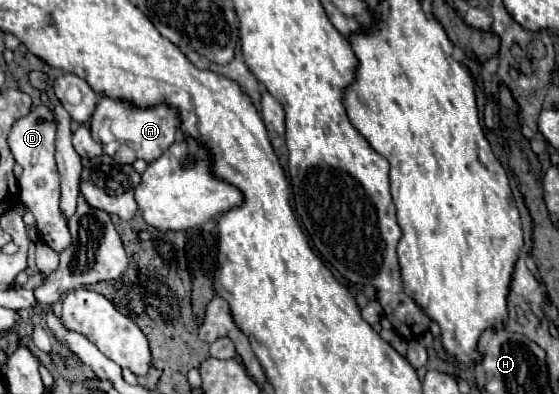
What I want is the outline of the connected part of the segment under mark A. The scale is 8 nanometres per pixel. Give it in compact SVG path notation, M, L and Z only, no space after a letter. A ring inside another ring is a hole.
M99 97L97 109L91 117L93 139L101 141L102 145L103 136L103 152L105 151L105 154L113 157L119 165L129 165L137 157L145 159L147 163L155 161L175 141L177 127L179 127L177 113L173 109L169 109L167 105L159 105L159 107L143 111L143 109L131 107L131 103L113 101L109 97ZM105 123L108 123L110 127L102 128Z

